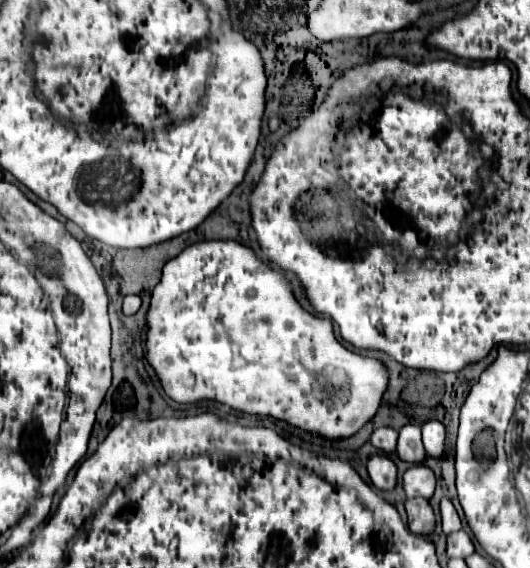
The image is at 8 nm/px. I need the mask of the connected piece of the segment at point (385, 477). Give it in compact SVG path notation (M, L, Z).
M377 452L369 458L367 470L369 470L369 478L371 478L371 482L375 484L377 490L389 492L389 490L395 488L395 484L397 484L397 466L383 452Z

